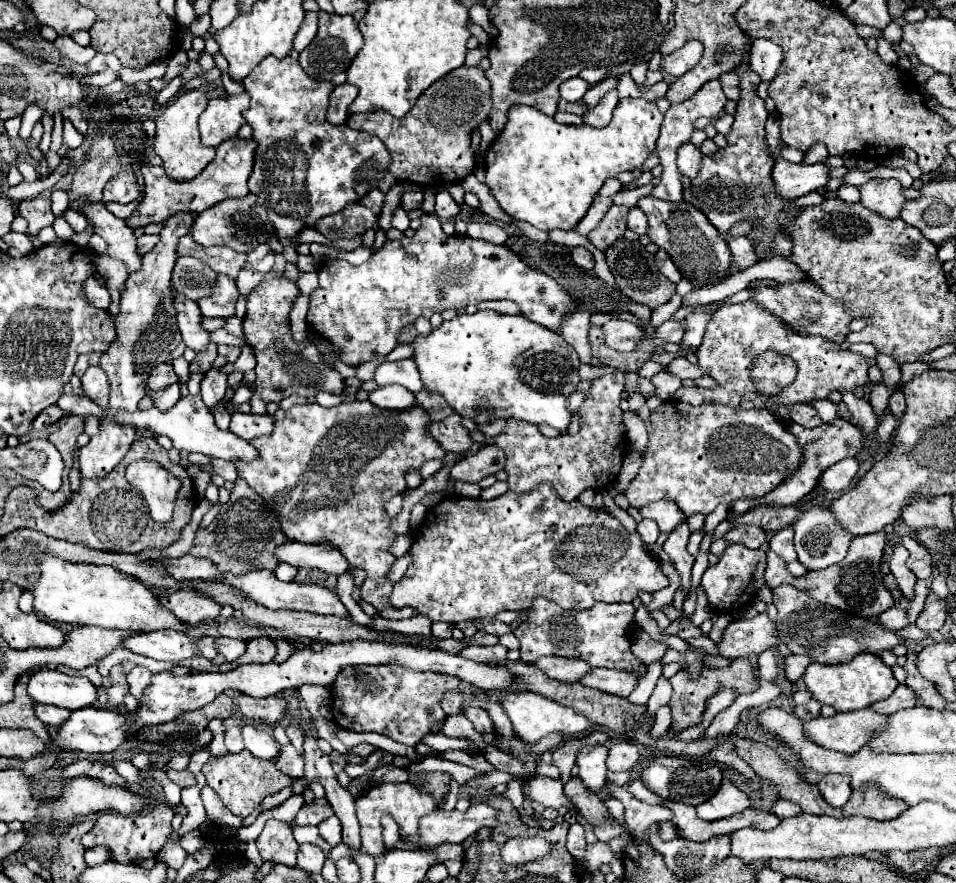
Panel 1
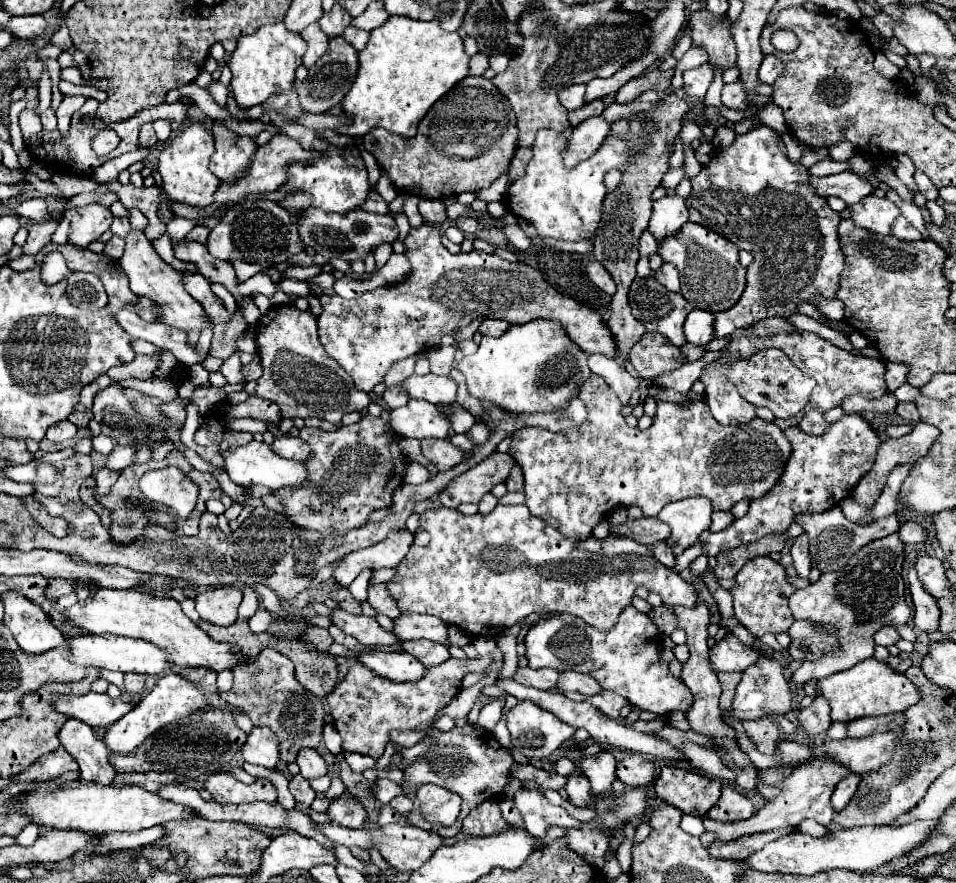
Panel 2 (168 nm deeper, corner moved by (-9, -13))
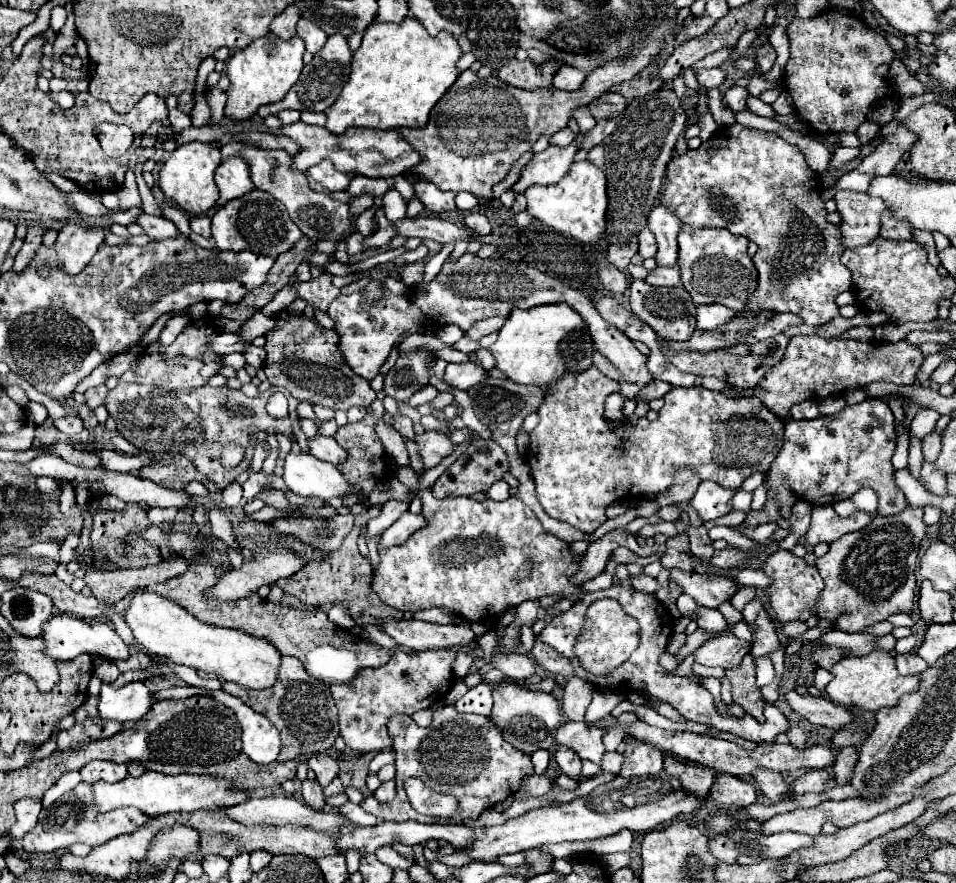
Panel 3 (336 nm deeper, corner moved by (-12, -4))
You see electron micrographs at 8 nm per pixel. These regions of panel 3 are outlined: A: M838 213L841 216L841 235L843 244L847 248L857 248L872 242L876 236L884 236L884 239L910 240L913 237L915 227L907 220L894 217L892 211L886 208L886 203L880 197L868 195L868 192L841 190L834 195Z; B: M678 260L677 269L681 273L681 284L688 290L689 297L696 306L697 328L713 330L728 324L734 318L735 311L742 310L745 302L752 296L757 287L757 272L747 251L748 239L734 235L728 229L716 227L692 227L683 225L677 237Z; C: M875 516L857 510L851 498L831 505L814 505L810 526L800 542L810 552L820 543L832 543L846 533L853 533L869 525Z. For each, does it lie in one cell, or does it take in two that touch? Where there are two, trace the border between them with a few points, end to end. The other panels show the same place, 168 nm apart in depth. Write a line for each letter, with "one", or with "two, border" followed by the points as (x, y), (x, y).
A: two, border (886, 208), (880, 218), (879, 235)
B: two, border (697, 306), (700, 303), (718, 303), (735, 310)
C: two, border (832, 506), (844, 518), (857, 510)

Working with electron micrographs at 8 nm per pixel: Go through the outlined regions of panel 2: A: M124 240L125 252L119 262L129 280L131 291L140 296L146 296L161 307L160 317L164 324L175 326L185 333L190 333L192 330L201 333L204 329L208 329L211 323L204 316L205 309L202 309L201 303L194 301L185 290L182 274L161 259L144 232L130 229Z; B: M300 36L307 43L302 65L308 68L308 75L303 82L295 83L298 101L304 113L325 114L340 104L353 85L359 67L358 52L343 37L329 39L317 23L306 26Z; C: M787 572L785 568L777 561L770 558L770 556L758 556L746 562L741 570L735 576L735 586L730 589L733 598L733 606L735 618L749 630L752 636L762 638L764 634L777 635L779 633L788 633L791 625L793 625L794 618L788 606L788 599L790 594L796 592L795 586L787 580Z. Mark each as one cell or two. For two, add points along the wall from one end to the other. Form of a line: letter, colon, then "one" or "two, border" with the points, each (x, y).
A: one
B: two, border (330, 39), (322, 55), (308, 69)
C: one

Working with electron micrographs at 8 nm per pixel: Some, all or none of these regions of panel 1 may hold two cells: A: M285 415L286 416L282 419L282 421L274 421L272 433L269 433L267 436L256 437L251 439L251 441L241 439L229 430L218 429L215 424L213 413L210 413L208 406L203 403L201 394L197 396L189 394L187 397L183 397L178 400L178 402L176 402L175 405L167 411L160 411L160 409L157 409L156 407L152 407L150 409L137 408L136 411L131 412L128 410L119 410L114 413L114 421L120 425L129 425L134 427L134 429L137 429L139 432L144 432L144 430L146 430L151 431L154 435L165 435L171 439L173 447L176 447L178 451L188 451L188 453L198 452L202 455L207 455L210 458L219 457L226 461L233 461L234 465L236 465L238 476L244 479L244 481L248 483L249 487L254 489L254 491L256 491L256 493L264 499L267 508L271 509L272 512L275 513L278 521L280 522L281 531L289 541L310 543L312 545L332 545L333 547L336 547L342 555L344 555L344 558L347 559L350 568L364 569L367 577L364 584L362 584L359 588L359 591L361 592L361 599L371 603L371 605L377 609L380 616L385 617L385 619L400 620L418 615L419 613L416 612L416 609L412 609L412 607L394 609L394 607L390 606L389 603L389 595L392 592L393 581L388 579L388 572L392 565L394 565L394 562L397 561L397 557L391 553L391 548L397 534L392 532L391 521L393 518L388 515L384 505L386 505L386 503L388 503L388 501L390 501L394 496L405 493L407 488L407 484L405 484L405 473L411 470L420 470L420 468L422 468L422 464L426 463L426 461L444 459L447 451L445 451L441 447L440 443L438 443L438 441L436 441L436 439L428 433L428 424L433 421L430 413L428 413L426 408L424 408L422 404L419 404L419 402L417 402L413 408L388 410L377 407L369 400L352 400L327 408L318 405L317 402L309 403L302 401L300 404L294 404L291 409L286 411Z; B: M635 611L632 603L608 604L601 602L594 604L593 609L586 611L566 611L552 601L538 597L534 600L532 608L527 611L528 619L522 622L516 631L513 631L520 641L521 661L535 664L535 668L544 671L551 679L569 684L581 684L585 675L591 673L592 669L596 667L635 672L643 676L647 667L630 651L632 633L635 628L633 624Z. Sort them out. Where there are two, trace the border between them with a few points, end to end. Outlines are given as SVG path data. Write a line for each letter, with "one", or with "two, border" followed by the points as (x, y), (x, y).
A: two, border (250, 441), (258, 455), (253, 459), (237, 459), (234, 462)
B: two, border (534, 663), (545, 655), (576, 656), (585, 660), (593, 667)

